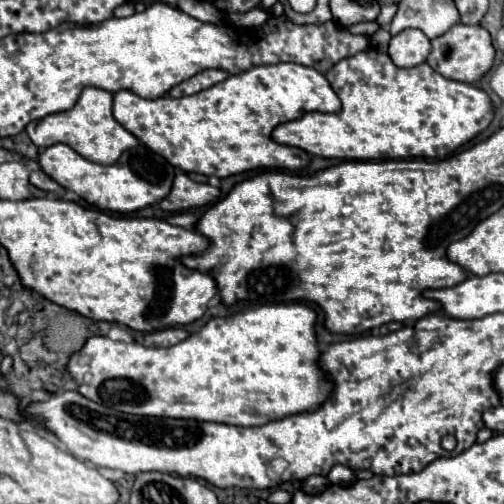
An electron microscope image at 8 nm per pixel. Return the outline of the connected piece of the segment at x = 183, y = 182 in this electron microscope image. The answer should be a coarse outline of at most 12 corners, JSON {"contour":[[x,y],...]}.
{"contour":[[176,175],[160,203],[168,213],[212,205],[220,189]]}

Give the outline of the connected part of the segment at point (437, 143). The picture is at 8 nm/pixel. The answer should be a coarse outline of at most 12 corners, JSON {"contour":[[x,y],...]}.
{"contour":[[368,51],[328,73],[338,113],[272,139],[326,159],[446,159],[482,133],[480,87]]}

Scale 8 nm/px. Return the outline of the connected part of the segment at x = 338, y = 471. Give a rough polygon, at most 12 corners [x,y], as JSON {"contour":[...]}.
{"contour":[[336,465],[330,483],[350,485],[356,481],[356,473],[350,467]]}

